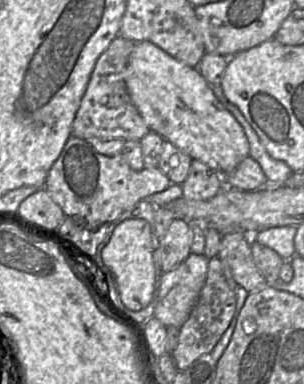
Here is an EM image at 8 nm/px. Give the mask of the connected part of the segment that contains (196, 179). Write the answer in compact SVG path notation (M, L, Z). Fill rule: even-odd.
M193 160L189 174L181 185L186 200L205 201L227 188L223 177L206 164Z

